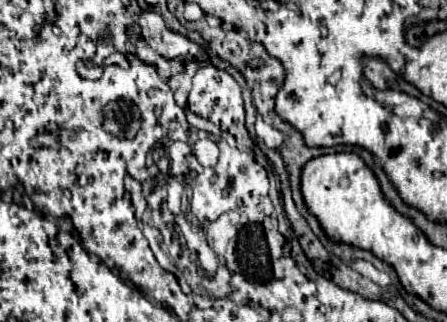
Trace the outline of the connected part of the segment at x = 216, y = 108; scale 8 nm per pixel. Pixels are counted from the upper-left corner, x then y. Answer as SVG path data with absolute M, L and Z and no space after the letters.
M210 63L210 67L196 69L196 75L192 77L192 83L194 83L194 89L188 95L188 107L196 115L200 115L200 117L214 122L222 130L233 135L237 141L240 139L244 141L246 137L250 138L245 127L245 109L241 88L232 79L230 73L226 73L222 69L216 69Z

